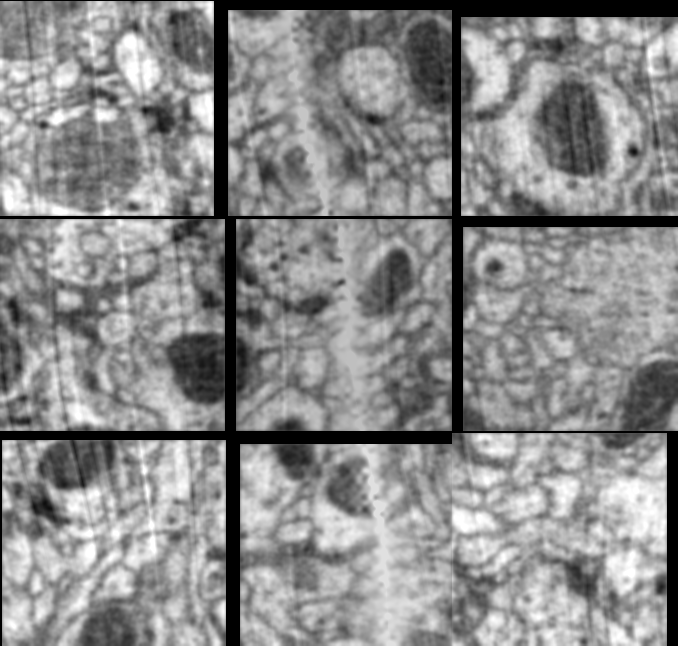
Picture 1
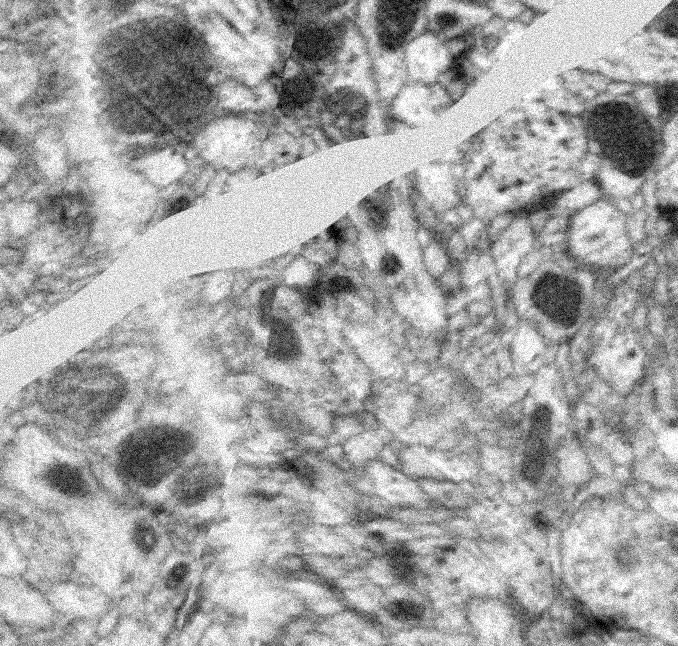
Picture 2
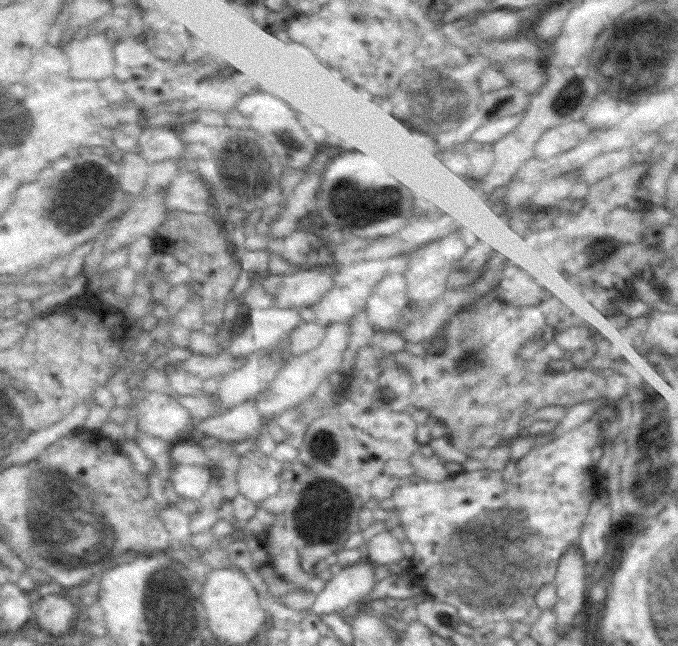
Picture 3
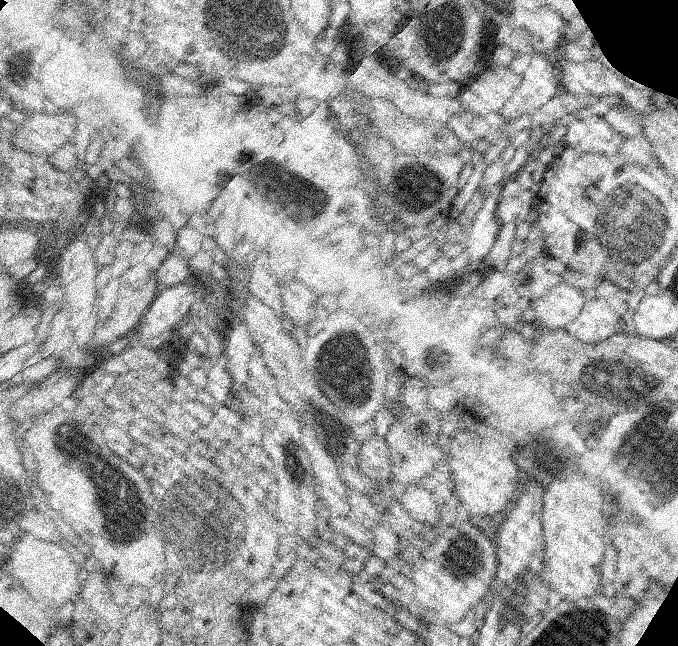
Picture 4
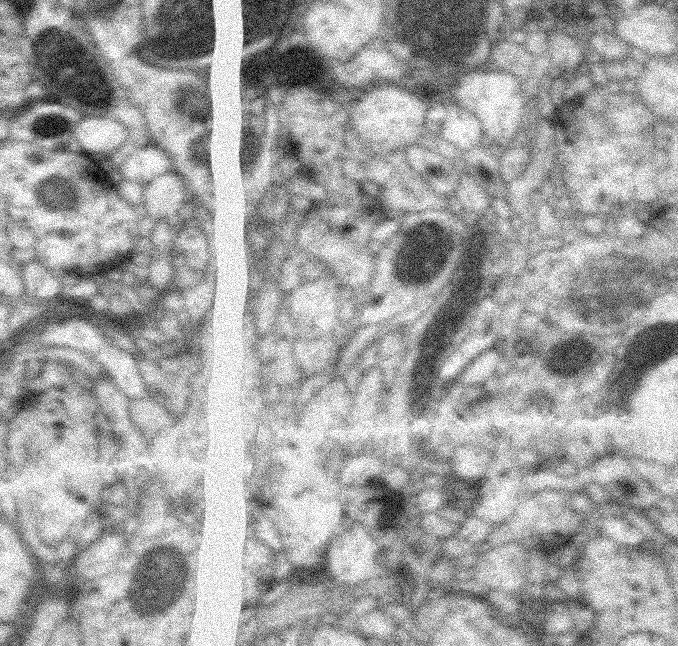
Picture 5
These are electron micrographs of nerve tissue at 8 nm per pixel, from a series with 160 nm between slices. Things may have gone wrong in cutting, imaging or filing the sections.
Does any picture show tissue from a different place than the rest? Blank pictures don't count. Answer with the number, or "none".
none

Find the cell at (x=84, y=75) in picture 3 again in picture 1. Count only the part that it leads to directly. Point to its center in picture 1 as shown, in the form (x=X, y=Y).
(x=625, y=572)

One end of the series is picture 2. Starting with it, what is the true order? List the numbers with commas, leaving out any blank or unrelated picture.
2, 5, 4, 1, 3

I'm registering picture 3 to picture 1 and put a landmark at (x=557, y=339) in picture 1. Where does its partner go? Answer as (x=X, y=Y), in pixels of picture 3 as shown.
(x=143, y=295)

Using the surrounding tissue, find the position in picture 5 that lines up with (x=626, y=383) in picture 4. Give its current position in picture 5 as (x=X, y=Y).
(x=184, y=88)

